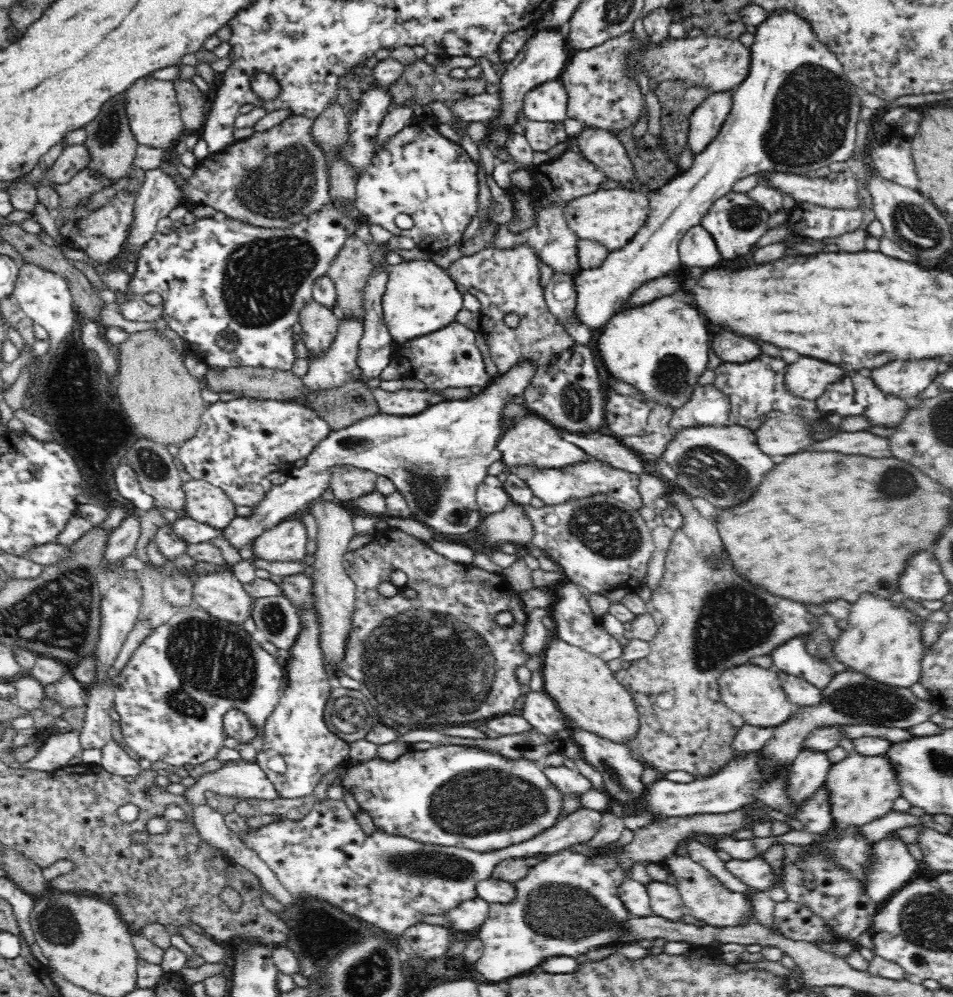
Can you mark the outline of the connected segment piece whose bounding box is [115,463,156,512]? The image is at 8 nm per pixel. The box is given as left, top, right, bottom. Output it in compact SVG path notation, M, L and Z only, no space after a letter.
M120 464L116 468L115 481L120 495L132 501L136 509L147 512L156 506L153 503L153 497L142 490L138 475L130 464Z

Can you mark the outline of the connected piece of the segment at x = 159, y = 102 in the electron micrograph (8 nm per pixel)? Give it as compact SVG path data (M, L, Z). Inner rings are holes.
M147 75L125 91L123 105L130 131L138 144L166 149L188 133L181 120L174 84L170 80L156 80Z

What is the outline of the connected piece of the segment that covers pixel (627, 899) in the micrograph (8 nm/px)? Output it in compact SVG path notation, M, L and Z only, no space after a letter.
M630 876L623 878L618 887L618 896L622 901L627 914L632 918L644 918L654 916L649 903L647 888Z

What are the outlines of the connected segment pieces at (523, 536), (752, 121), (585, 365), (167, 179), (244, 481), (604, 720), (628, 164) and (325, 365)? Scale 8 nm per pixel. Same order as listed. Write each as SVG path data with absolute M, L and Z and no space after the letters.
M512 503L500 512L489 514L483 522L485 545L491 550L499 550L505 543L532 546L535 527L522 504Z
M772 12L768 20L764 20L760 26L757 26L754 38L754 43L750 47L753 53L753 64L750 75L737 88L732 89L732 91L734 91L732 111L725 121L725 124L722 125L720 132L714 137L714 140L712 140L702 152L694 155L690 170L681 172L668 182L668 184L664 184L664 186L658 190L644 192L649 201L650 212L644 226L640 228L640 231L637 232L637 235L634 236L633 239L629 240L628 244L625 244L622 248L611 251L608 258L604 260L602 266L590 270L580 270L580 272L574 276L577 290L576 313L578 313L578 316L576 316L576 318L585 326L588 326L591 331L603 329L606 323L608 323L608 320L610 320L609 318L619 312L621 304L629 297L629 294L642 283L660 278L664 276L666 272L673 271L683 266L679 262L678 245L686 229L700 223L702 216L706 214L710 205L715 200L718 200L718 197L724 196L726 193L732 191L732 187L740 179L748 177L751 174L762 174L762 172L763 174L765 174L765 172L774 172L787 175L804 175L808 174L811 170L816 171L823 166L829 166L833 162L844 162L853 156L856 142L856 130L858 130L858 120L860 120L860 110L862 110L862 106L858 92L855 91L853 85L844 75L842 64L836 59L836 56L834 56L830 50L826 49L824 44L819 42L816 35L811 31L809 24L803 22L803 20L799 18L799 16L793 14L793 12Z
M576 344L548 364L540 366L523 390L528 411L554 423L562 430L577 434L597 432L605 425L604 390L596 367L596 355L586 345Z
M155 168L152 170L146 170L145 172L145 180L144 183L142 184L142 186L140 186L140 192L137 195L136 198L136 202L135 202L135 206L134 206L134 222L132 222L132 230L130 230L130 236L128 236L128 238L126 238L126 240L123 242L123 244L121 245L120 249L124 248L124 250L126 250L126 252L128 252L128 254L130 254L130 252L136 252L136 254L138 254L138 260L139 260L139 253L140 250L142 249L142 246L144 246L144 243L157 231L156 228L156 221L159 218L162 218L163 216L166 216L173 208L175 208L178 205L185 205L187 206L187 208L189 210L192 210L193 208L196 208L198 204L194 203L194 201L187 201L185 198L185 195L183 194L183 190L181 190L181 187L178 186L178 184L176 184L176 176L172 176L172 174L168 174L168 172L164 172L164 170L162 170L162 168Z
M247 397L242 400L232 400L232 402L217 401L201 414L201 421L196 432L179 444L177 456L182 464L181 468L191 477L204 477L210 483L222 487L236 506L256 507L273 487L266 476L271 472L289 471L296 460L304 459L314 445L318 444L318 441L330 431L332 430L327 422L316 417L313 410L297 402L258 400Z
M557 636L550 642L545 656L541 670L543 691L556 701L571 726L625 745L636 738L640 728L636 701L632 693L620 684L606 661L559 640Z
M589 127L578 137L580 153L600 171L606 180L638 182L634 161L617 136L606 129Z
M345 317L339 321L338 335L330 350L318 360L307 357L308 372L301 378L312 389L337 387L352 380L364 324L361 324L362 320L347 320Z

